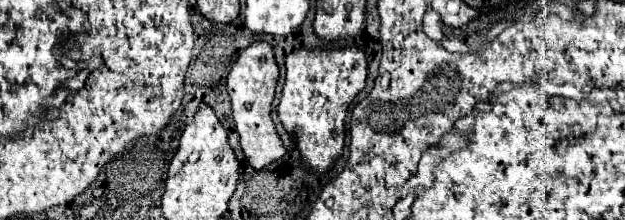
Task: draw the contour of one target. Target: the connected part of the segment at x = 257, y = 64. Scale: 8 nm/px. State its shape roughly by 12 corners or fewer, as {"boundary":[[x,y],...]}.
{"boundary":[[267,42],[227,78],[235,130],[255,170],[285,154],[271,120],[279,68]]}

